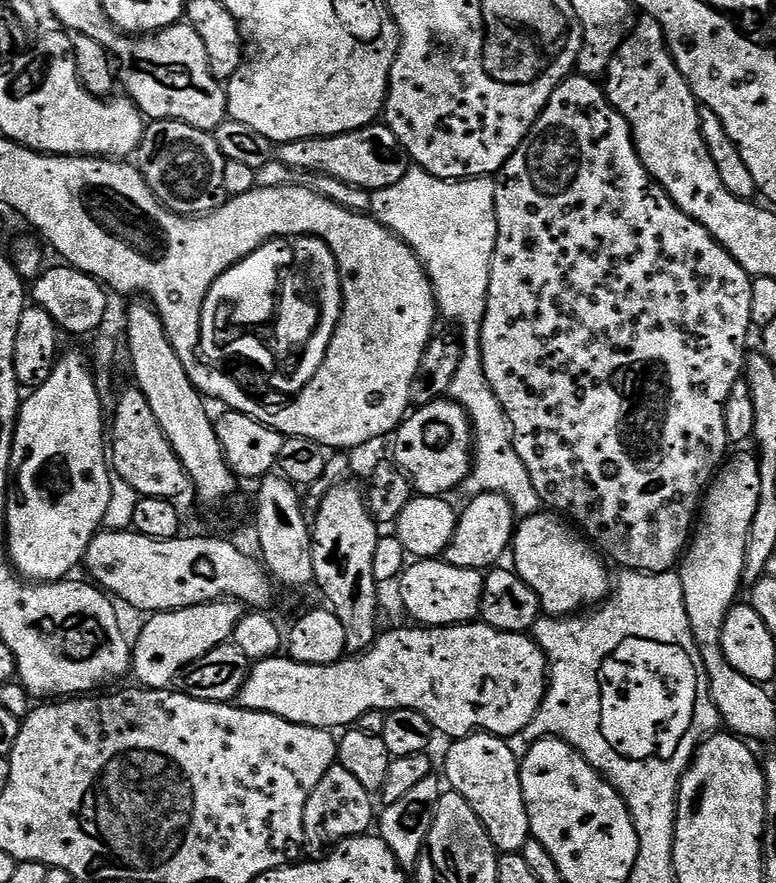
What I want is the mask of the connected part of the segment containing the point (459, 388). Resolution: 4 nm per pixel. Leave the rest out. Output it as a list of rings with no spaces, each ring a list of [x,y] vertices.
[[[409,167],[402,182],[394,182],[394,186],[386,186],[386,190],[371,193],[371,215],[380,224],[384,224],[399,240],[404,240],[414,250],[416,257],[424,264],[432,283],[432,292],[436,296],[436,307],[439,315],[448,320],[456,320],[455,327],[464,345],[464,357],[458,366],[458,374],[454,374],[454,382],[450,386],[448,396],[464,407],[468,420],[472,424],[474,437],[474,459],[472,470],[465,478],[462,488],[468,491],[469,497],[479,492],[501,492],[512,503],[517,517],[525,518],[541,511],[542,505],[534,490],[534,482],[530,482],[530,474],[526,466],[522,466],[522,458],[512,445],[512,427],[508,424],[506,414],[494,394],[490,390],[490,382],[486,382],[486,374],[482,366],[480,353],[480,331],[486,314],[488,287],[490,286],[490,266],[494,258],[494,246],[498,238],[498,218],[496,217],[496,186],[491,179],[475,180],[443,180],[434,178],[429,172],[418,167]]]

